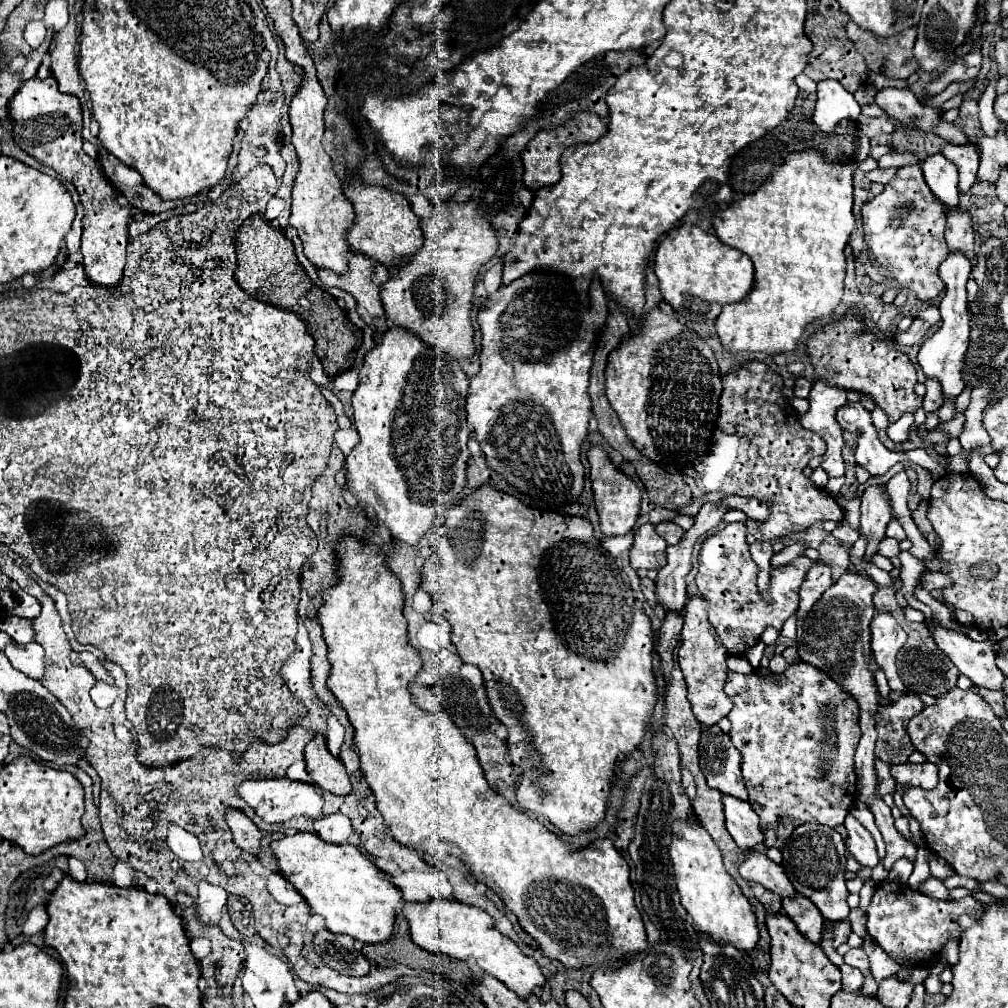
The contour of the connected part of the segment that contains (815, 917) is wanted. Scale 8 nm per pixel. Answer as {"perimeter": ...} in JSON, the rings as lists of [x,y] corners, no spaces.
{"perimeter":[[[797,895],[795,899],[783,899],[783,911],[807,941],[821,941],[825,919],[823,915],[819,915],[819,909],[809,899],[803,899],[801,895]]]}

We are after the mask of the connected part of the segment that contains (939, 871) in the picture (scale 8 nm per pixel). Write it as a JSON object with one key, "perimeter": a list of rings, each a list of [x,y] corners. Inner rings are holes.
{"perimeter":[[[935,853],[929,855],[929,869],[931,869],[931,877],[937,877],[937,879],[941,879],[941,881],[953,875],[951,865],[949,865],[945,859],[941,859],[939,855],[935,855]]]}

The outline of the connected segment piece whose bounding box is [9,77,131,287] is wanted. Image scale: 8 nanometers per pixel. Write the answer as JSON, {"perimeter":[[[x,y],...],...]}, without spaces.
{"perimeter":[[[33,77],[27,83],[23,83],[23,87],[13,97],[9,105],[9,115],[13,119],[15,143],[43,165],[55,169],[63,179],[71,181],[81,195],[81,203],[85,209],[81,251],[87,277],[95,285],[105,287],[117,285],[123,277],[125,267],[127,225],[131,221],[131,211],[129,207],[117,203],[113,185],[105,179],[97,161],[83,151],[83,137],[81,137],[83,123],[81,123],[79,99],[75,95],[61,93],[53,77],[47,79]]]}

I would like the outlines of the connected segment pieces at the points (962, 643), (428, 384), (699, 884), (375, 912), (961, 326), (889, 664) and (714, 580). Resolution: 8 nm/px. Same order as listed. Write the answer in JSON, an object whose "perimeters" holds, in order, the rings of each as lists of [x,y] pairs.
{"perimeters":[[[[933,621],[931,637],[937,647],[953,661],[961,675],[969,677],[973,685],[985,689],[1001,689],[1003,687],[1003,673],[995,665],[995,653],[991,651],[991,641],[975,643],[967,635],[947,629]]],[[[397,325],[389,327],[365,355],[365,363],[359,371],[359,385],[353,393],[353,425],[359,433],[359,443],[347,457],[347,483],[359,505],[363,509],[373,507],[375,521],[385,523],[391,535],[407,545],[417,545],[421,535],[433,529],[437,513],[453,507],[463,497],[465,467],[471,457],[467,449],[471,429],[465,415],[467,387],[467,375],[461,371],[457,359],[451,361],[445,351],[427,345],[417,335],[411,335],[411,331]]],[[[679,819],[671,825],[671,831],[673,843],[669,845],[669,857],[675,871],[675,883],[681,905],[691,915],[693,923],[701,931],[707,931],[707,935],[715,935],[715,939],[723,939],[741,951],[753,951],[759,941],[755,913],[735,879],[725,871],[721,851],[711,835],[697,819]]],[[[295,833],[273,841],[281,875],[291,881],[313,913],[325,917],[331,933],[351,935],[359,943],[383,943],[391,939],[395,915],[405,903],[401,891],[355,845],[331,845],[315,833]]],[[[961,253],[949,255],[939,267],[939,275],[945,283],[945,295],[939,303],[941,327],[931,337],[925,339],[925,343],[921,345],[921,349],[917,353],[917,363],[921,365],[923,373],[929,379],[937,379],[941,383],[943,399],[953,401],[965,387],[963,363],[965,363],[965,351],[969,347],[969,319],[971,319],[969,309],[967,309],[965,285],[967,285],[969,275],[971,275],[971,263],[967,263],[967,257]]],[[[877,613],[871,621],[871,649],[873,649],[873,657],[879,665],[879,669],[885,673],[887,683],[893,691],[903,691],[901,679],[897,675],[897,667],[895,667],[895,657],[899,653],[899,649],[903,647],[903,643],[907,641],[907,633],[897,625],[895,619],[891,619],[891,615],[883,615]]],[[[729,523],[723,531],[707,537],[703,547],[701,547],[701,553],[699,553],[697,587],[699,587],[699,593],[709,601],[709,623],[715,627],[715,631],[719,633],[725,649],[731,655],[747,653],[759,641],[759,635],[765,631],[767,625],[773,625],[777,631],[781,631],[781,625],[785,623],[785,619],[791,617],[795,613],[797,605],[799,605],[799,587],[801,587],[803,579],[805,579],[807,567],[811,567],[811,563],[815,563],[815,561],[811,561],[807,557],[797,557],[797,559],[793,559],[791,565],[785,565],[781,569],[773,569],[771,571],[773,605],[769,605],[757,593],[757,585],[755,585],[755,581],[757,581],[757,565],[749,555],[749,545],[745,541],[745,533],[747,533],[747,527],[743,523]]]]}

